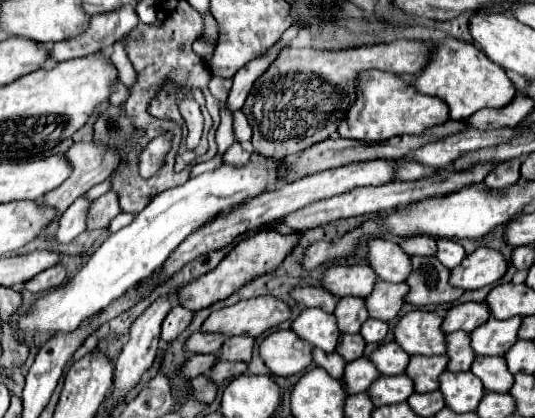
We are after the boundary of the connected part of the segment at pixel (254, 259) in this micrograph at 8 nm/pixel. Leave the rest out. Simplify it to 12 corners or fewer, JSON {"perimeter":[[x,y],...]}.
{"perimeter":[[297,233],[241,239],[213,271],[179,289],[201,311],[273,271]]}

